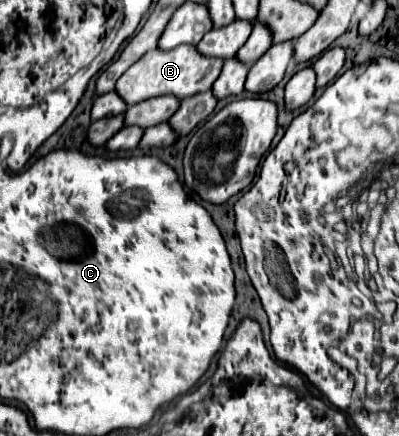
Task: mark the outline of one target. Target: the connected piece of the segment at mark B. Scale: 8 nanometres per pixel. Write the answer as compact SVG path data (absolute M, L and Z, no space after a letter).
M176 46L174 50L150 50L150 54L144 54L122 78L116 82L116 92L126 100L128 106L134 106L142 100L174 94L178 98L188 98L192 94L204 92L212 88L212 82L222 72L222 58L206 58L204 54L198 54L196 46Z

